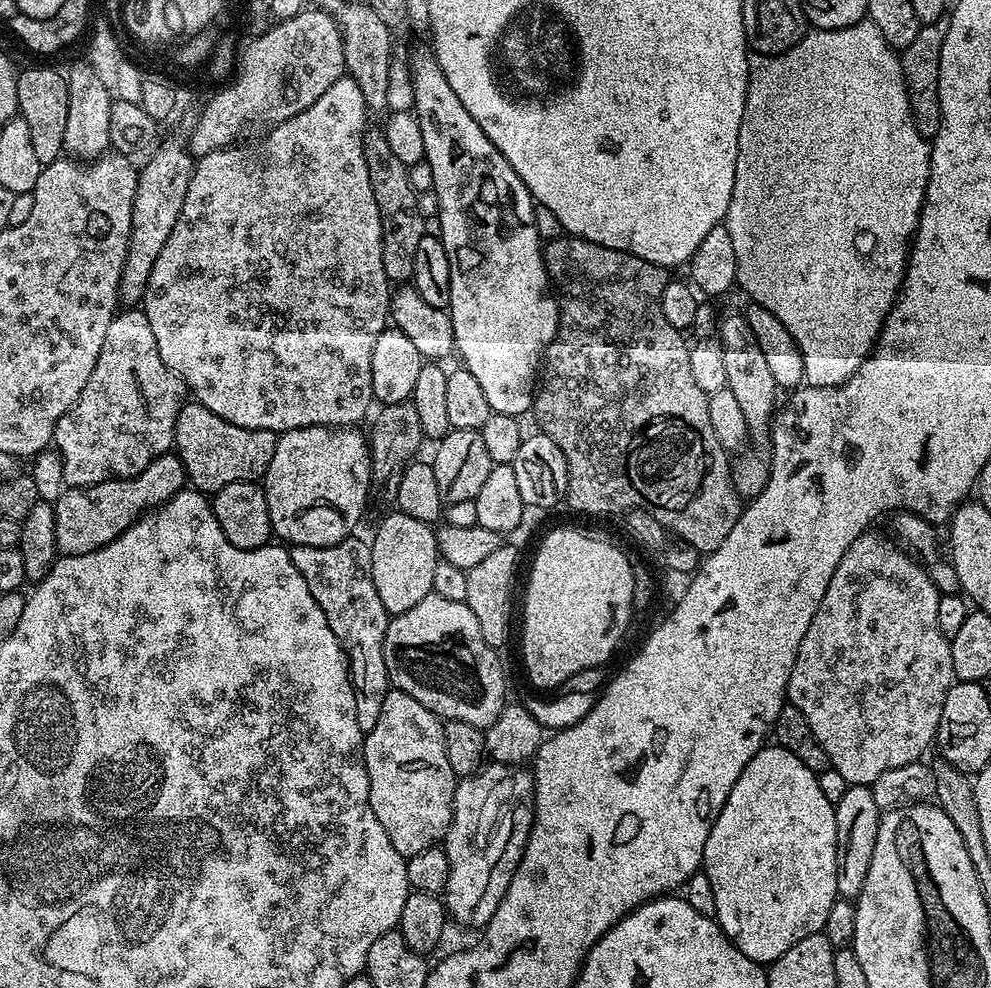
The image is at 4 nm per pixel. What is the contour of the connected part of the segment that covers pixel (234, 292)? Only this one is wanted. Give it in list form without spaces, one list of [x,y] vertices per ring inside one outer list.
[[[341,78],[334,82],[334,86],[330,86],[330,90],[326,90],[326,94],[317,98],[308,111],[299,112],[294,118],[275,125],[267,133],[269,136],[265,140],[260,140],[257,144],[250,145],[249,148],[240,148],[241,146],[215,148],[214,151],[208,152],[195,161],[190,186],[186,190],[186,202],[182,202],[182,214],[178,214],[178,222],[174,222],[174,230],[170,230],[170,238],[166,238],[166,246],[162,246],[162,250],[148,275],[148,285],[144,291],[142,310],[150,322],[150,330],[154,330],[154,342],[158,342],[158,354],[162,354],[164,365],[175,376],[179,376],[183,380],[185,389],[191,395],[192,392],[196,395],[193,396],[195,403],[206,406],[206,410],[214,410],[214,414],[218,414],[218,418],[226,418],[226,422],[234,422],[234,426],[242,426],[250,430],[270,430],[277,434],[306,426],[351,428],[359,425],[359,420],[368,411],[370,411],[369,413],[373,411],[374,397],[372,395],[372,379],[370,378],[370,361],[374,358],[374,342],[378,342],[378,334],[384,332],[390,320],[390,282],[386,278],[386,270],[382,270],[382,222],[380,221],[378,202],[374,202],[374,190],[370,186],[370,174],[366,170],[364,137],[366,125],[369,123],[369,121],[367,122],[368,119],[370,119],[370,113],[368,107],[364,105],[362,90],[358,90],[358,82],[354,82],[351,78]]]

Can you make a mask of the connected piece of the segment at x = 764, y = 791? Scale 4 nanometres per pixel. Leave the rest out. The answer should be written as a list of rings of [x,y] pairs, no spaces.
[[[779,746],[761,748],[758,754],[754,754],[754,758],[750,758],[746,770],[738,774],[738,782],[734,782],[730,798],[726,798],[726,806],[722,806],[710,830],[710,838],[706,838],[702,870],[706,878],[710,878],[710,887],[714,889],[716,923],[732,939],[732,945],[742,950],[742,954],[746,954],[746,958],[750,958],[755,964],[761,966],[773,964],[775,960],[782,958],[782,954],[786,954],[786,950],[790,950],[790,946],[794,946],[794,942],[802,942],[802,938],[810,934],[823,932],[824,923],[830,914],[830,906],[834,906],[838,898],[838,866],[836,865],[836,806],[830,802],[830,798],[826,798],[826,794],[822,794],[819,775],[809,770],[801,760],[794,758],[790,750]]]

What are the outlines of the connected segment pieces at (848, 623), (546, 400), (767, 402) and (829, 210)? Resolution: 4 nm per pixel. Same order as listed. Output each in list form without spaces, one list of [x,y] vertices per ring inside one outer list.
[[[869,530],[862,533],[854,542],[854,546],[850,546],[846,554],[842,554],[842,562],[838,562],[838,570],[834,570],[834,578],[830,578],[830,586],[826,586],[826,594],[822,594],[822,602],[802,638],[802,646],[798,646],[798,658],[790,674],[786,697],[787,703],[799,710],[806,722],[810,722],[810,730],[814,738],[818,738],[830,767],[838,770],[838,774],[842,774],[842,778],[846,778],[850,786],[871,786],[878,774],[886,774],[886,770],[898,770],[898,766],[917,763],[923,757],[920,755],[928,747],[933,747],[942,718],[942,702],[946,702],[946,694],[956,680],[949,637],[944,636],[942,630],[938,630],[938,602],[942,594],[937,590],[936,583],[925,569],[923,572],[904,553],[907,551],[903,547],[897,546],[891,539],[888,541],[884,536],[875,536],[874,532]]]
[[[562,235],[557,240],[549,240],[543,245],[544,265],[548,271],[549,281],[558,293],[560,305],[560,325],[556,331],[554,342],[548,348],[542,361],[542,375],[538,380],[538,391],[534,401],[534,417],[540,423],[539,431],[549,436],[562,450],[568,467],[568,494],[566,504],[576,512],[589,512],[592,516],[600,516],[603,512],[616,513],[624,505],[640,505],[655,512],[668,534],[677,536],[689,544],[689,549],[700,554],[716,552],[722,542],[726,542],[726,534],[734,530],[734,522],[738,522],[742,511],[742,497],[732,484],[732,468],[729,453],[725,451],[714,429],[710,426],[707,410],[709,393],[704,392],[694,382],[694,374],[690,374],[689,341],[684,341],[685,333],[681,329],[670,326],[662,314],[660,295],[668,285],[670,276],[665,269],[654,262],[646,262],[629,252],[607,248],[584,240],[580,236]]]
[[[721,315],[718,320],[718,339],[724,346],[722,362],[726,362],[726,382],[728,388],[738,398],[739,407],[745,414],[751,443],[767,445],[770,440],[774,409],[777,407],[778,389],[774,382],[774,374],[770,374],[770,366],[758,346],[758,338],[754,338],[754,330],[750,330],[748,321],[743,315]]]
[[[865,18],[845,28],[805,31],[803,38],[786,53],[787,60],[788,68],[780,68],[782,60],[779,56],[749,55],[746,106],[742,110],[742,126],[738,130],[738,166],[734,170],[734,194],[730,194],[726,227],[730,238],[734,238],[736,284],[749,296],[747,299],[751,303],[761,304],[770,310],[770,314],[774,314],[774,318],[790,330],[802,354],[804,384],[809,388],[837,388],[858,372],[865,358],[872,354],[884,319],[904,285],[904,269],[908,267],[908,254],[920,224],[920,211],[928,189],[932,149],[929,141],[917,130],[912,117],[908,87],[897,49],[889,46],[871,20]]]

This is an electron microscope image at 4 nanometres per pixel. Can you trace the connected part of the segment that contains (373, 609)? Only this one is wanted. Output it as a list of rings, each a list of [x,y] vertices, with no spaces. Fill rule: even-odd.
[[[349,538],[334,546],[297,544],[291,553],[294,566],[298,566],[298,574],[306,578],[306,586],[310,586],[314,602],[322,606],[322,614],[326,614],[330,630],[334,630],[348,655],[348,671],[352,674],[354,690],[354,718],[358,718],[358,726],[367,734],[378,726],[382,702],[390,691],[384,657],[384,639],[390,617],[386,606],[382,606],[382,598],[378,598],[378,590],[374,590],[372,545],[367,539],[356,539]]]

